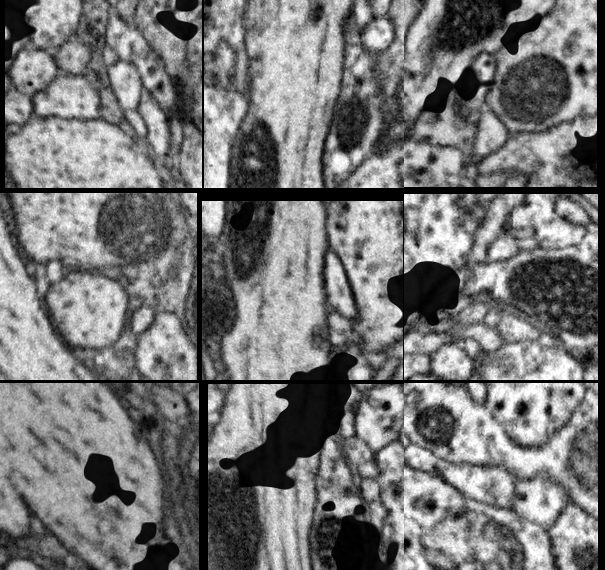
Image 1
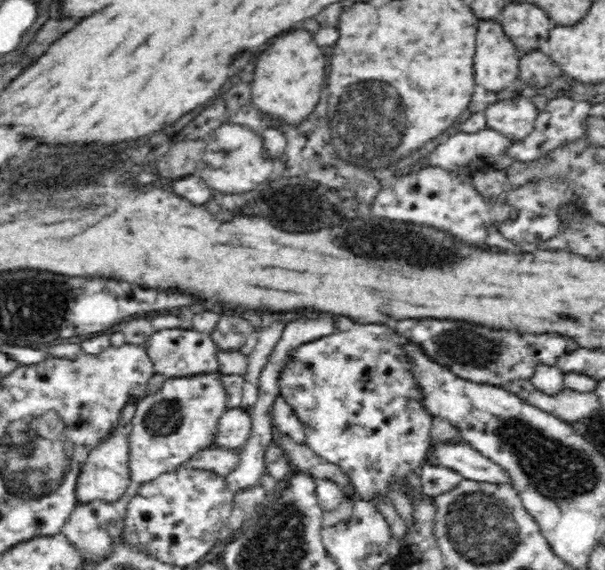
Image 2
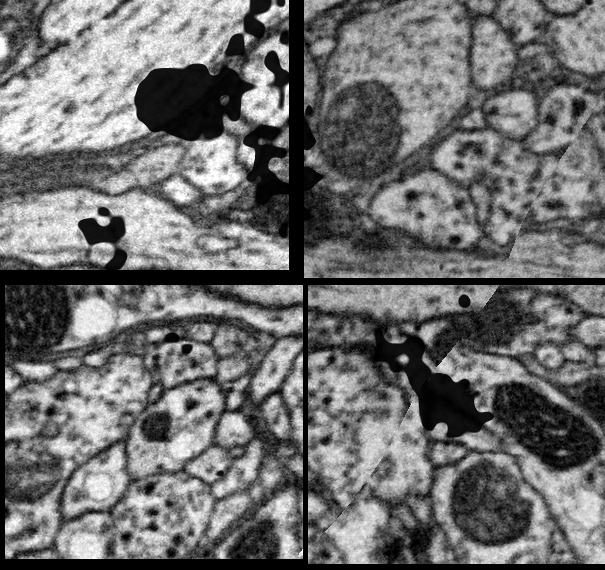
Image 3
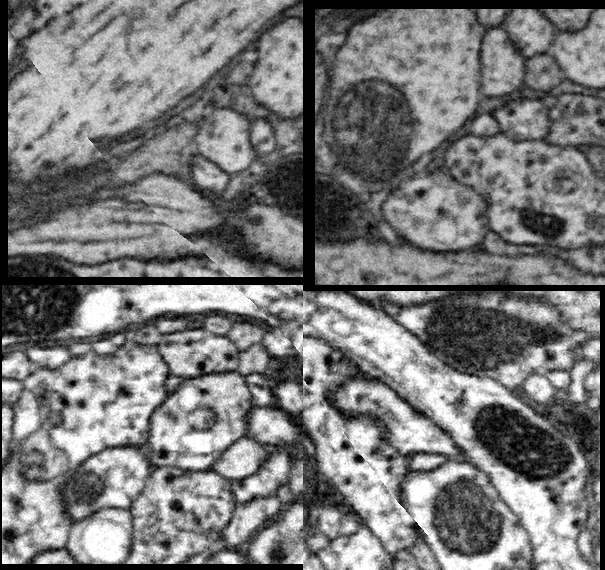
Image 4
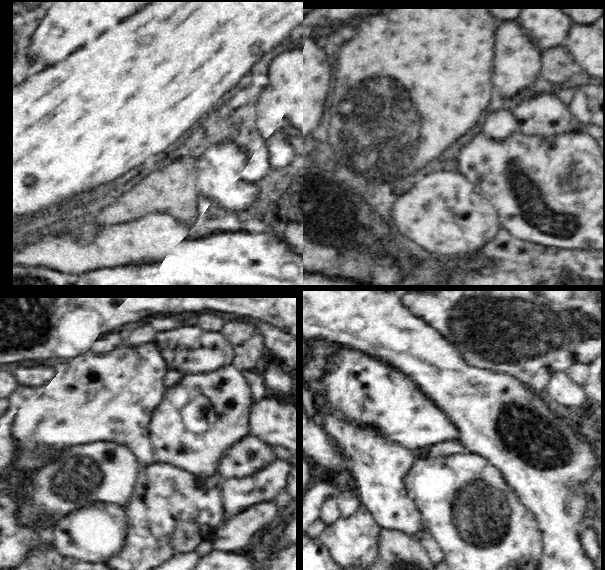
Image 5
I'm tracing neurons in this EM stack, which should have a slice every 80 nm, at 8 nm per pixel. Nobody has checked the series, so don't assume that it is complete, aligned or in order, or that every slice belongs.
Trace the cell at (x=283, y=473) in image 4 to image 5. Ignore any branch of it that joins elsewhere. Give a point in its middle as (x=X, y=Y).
(x=237, y=494)

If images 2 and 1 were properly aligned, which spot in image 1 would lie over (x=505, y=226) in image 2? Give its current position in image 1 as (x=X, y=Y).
(x=226, y=84)

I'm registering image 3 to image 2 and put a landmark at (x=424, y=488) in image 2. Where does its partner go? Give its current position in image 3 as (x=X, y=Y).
(x=431, y=469)

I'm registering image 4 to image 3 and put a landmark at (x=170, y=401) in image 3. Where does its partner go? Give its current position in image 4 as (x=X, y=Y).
(x=186, y=394)

